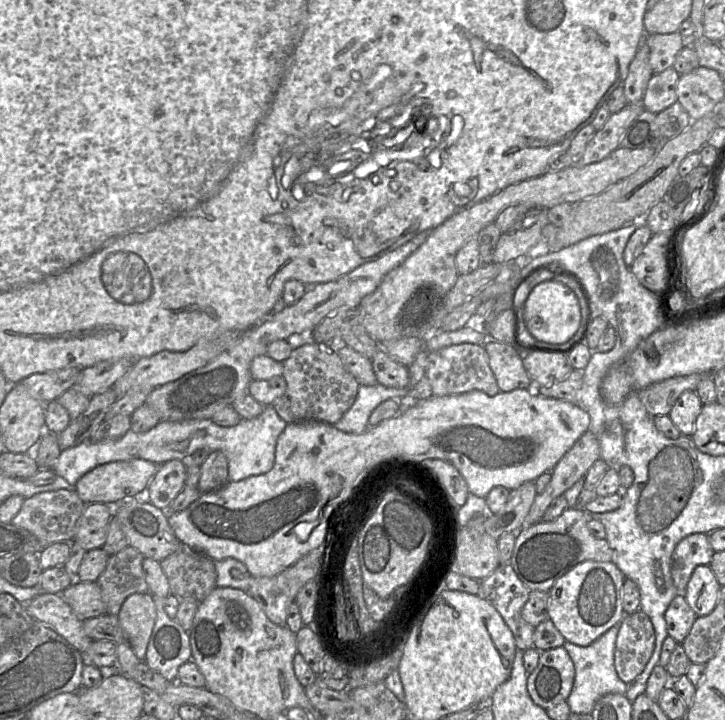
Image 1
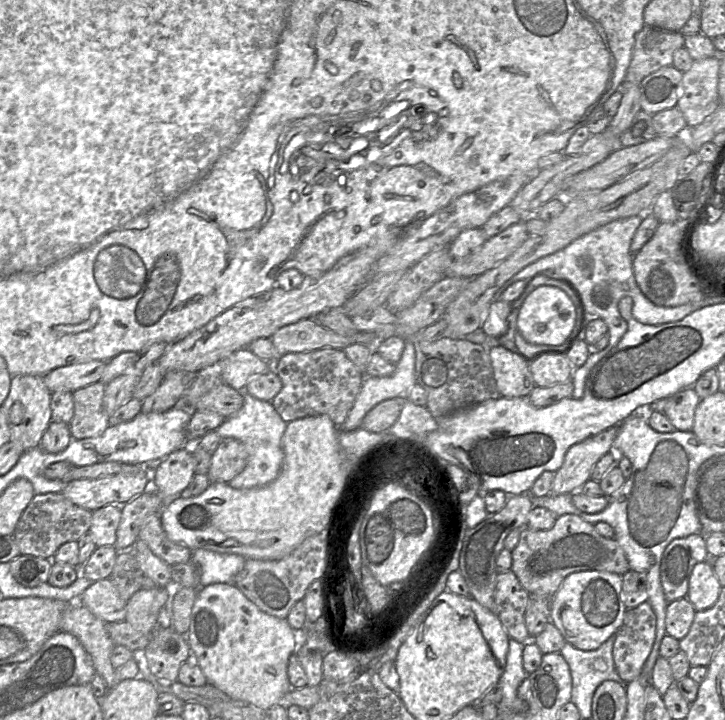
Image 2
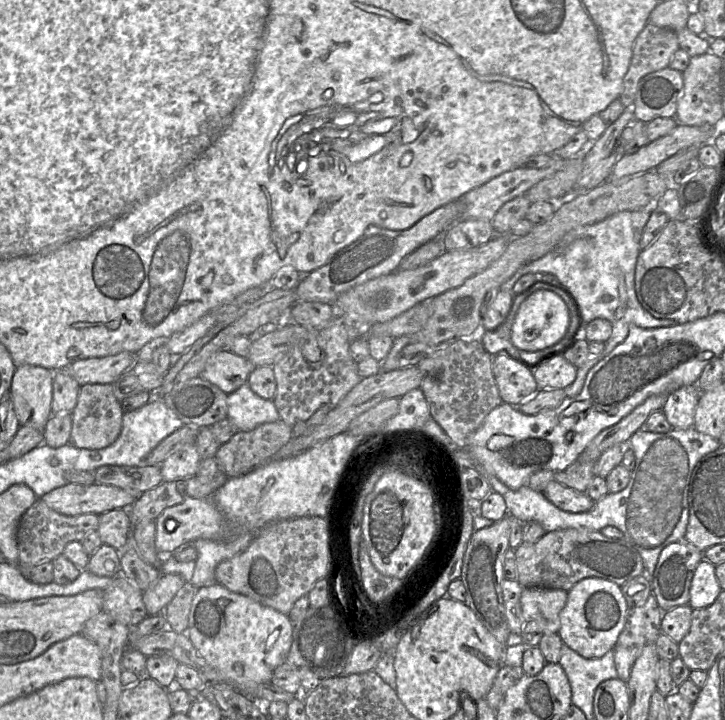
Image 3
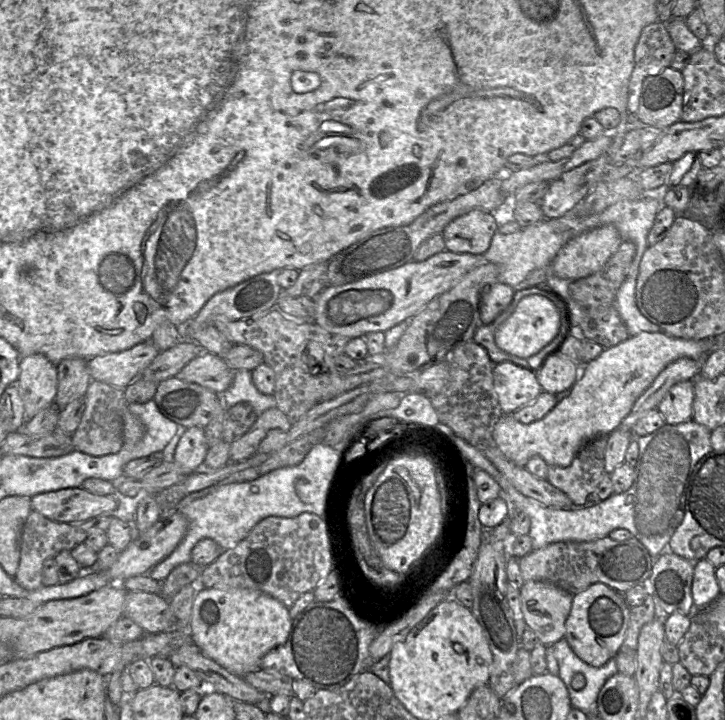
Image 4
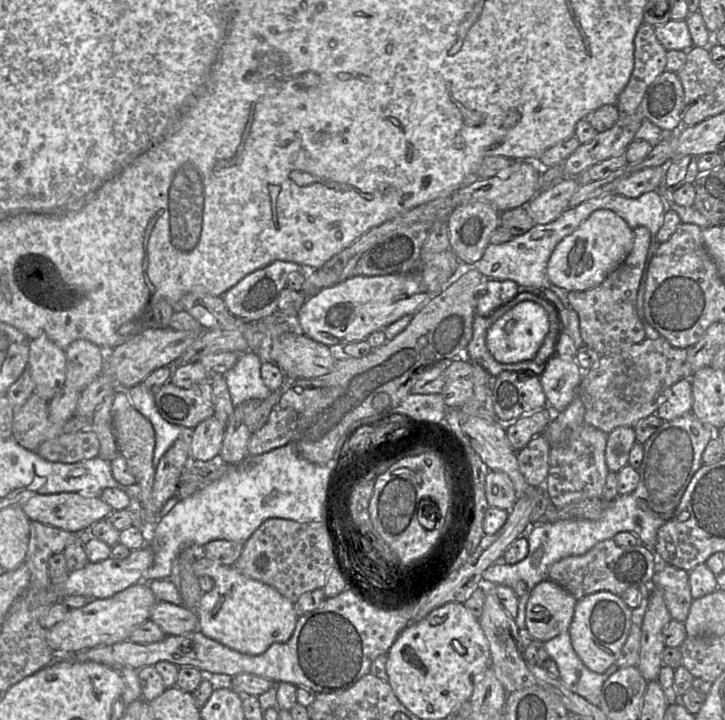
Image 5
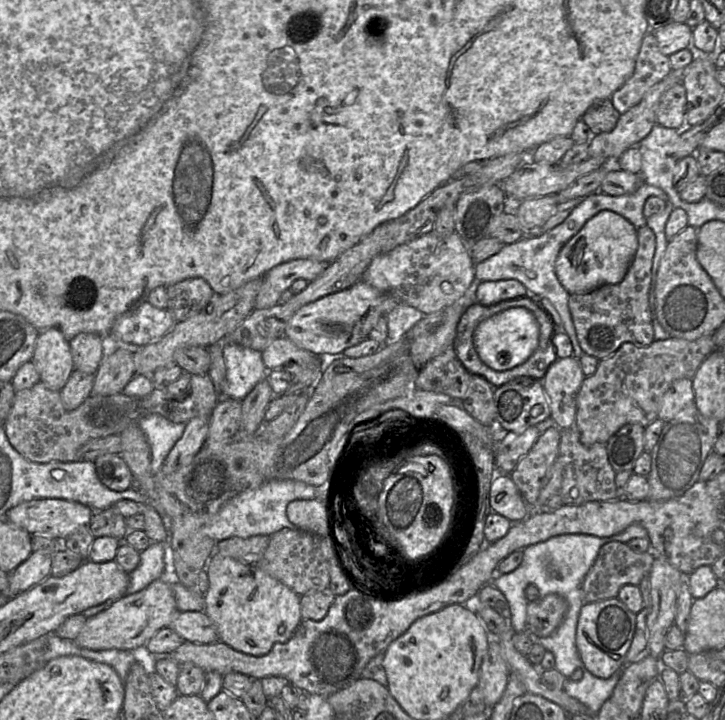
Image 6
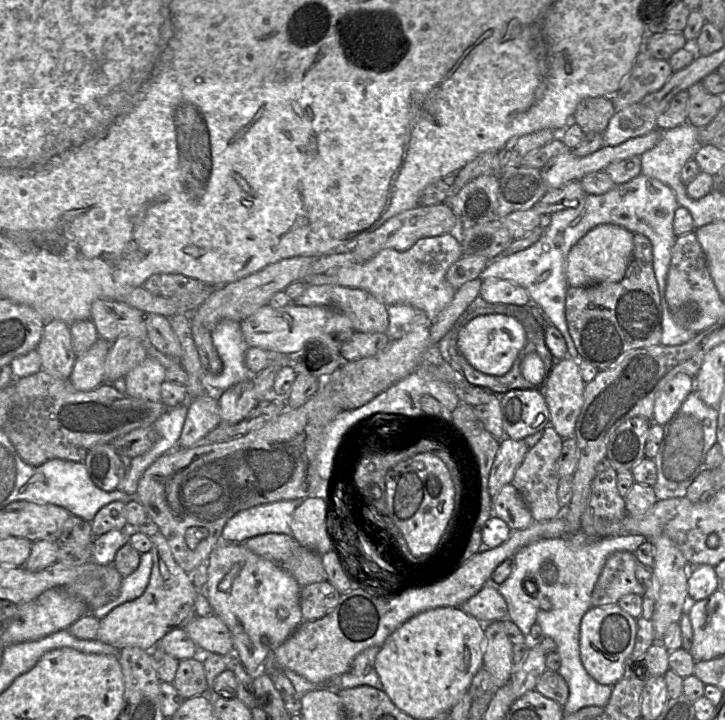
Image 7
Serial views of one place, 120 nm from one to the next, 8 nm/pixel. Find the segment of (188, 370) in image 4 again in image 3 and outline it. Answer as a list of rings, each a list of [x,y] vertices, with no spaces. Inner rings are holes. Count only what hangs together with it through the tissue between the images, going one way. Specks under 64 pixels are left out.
[[[222,349],[214,353],[206,363],[201,377],[230,394],[248,381],[254,366],[248,358]]]

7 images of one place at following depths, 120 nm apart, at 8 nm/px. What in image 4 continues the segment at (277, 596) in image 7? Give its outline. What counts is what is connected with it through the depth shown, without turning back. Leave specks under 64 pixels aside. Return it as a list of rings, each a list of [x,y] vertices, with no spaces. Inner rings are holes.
[[[193,562],[175,567],[161,583],[160,595],[170,601],[186,585],[196,584],[196,596],[188,631],[204,655],[238,676],[261,669],[261,659],[289,638],[293,619],[279,600],[255,589],[205,588],[201,584],[204,567]]]

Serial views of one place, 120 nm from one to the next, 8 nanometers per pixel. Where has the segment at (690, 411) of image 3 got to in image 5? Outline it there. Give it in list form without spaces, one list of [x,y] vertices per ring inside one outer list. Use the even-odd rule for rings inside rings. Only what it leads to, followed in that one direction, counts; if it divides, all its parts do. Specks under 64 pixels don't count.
[[[684,378],[671,386],[656,411],[663,421],[672,421],[690,412],[692,409],[692,385],[689,378]]]

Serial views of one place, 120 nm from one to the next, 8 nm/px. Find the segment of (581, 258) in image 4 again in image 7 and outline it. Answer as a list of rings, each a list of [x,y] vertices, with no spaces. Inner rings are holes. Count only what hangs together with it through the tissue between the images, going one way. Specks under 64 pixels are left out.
[[[601,224],[591,229],[570,250],[565,277],[569,287],[585,287],[621,281],[632,260],[634,234],[615,224]]]

